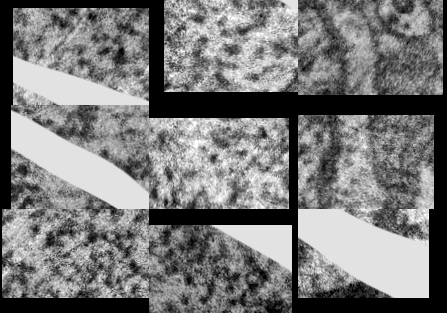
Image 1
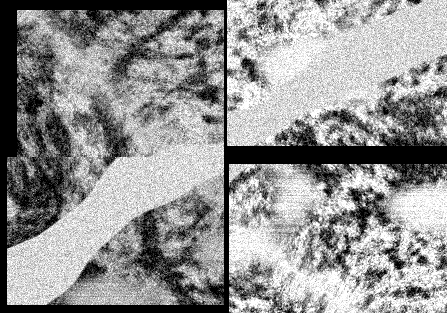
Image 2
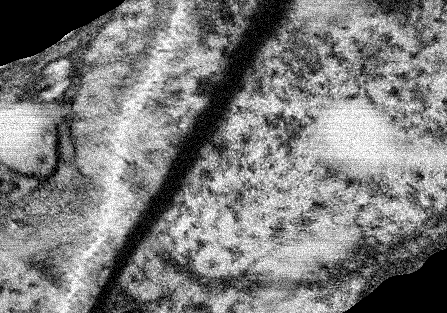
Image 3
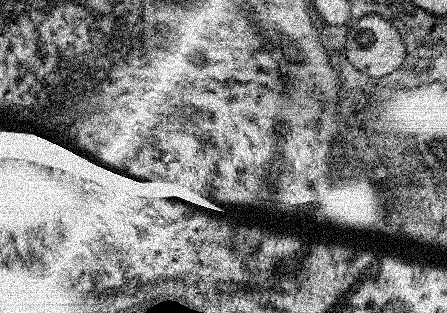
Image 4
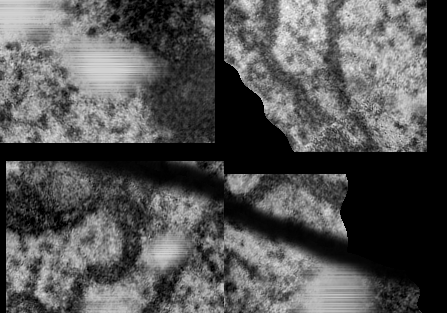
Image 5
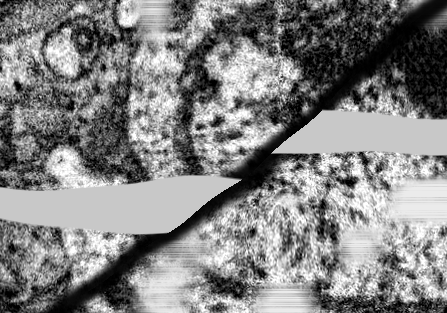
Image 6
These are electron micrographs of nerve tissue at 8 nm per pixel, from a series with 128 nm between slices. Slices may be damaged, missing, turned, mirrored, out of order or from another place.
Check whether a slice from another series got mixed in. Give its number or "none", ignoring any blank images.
none

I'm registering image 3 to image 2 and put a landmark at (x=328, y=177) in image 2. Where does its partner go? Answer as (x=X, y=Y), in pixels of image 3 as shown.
(x=256, y=102)

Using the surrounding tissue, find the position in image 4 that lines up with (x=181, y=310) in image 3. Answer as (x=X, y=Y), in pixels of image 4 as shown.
(x=350, y=270)

